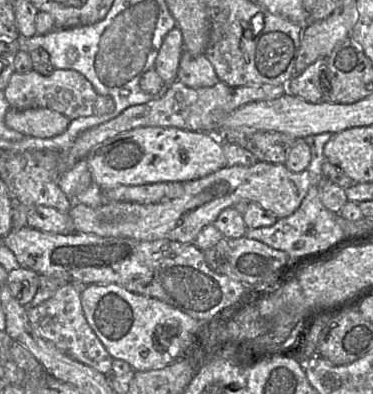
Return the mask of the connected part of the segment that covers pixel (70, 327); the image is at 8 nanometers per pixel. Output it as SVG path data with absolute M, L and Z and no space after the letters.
M66 283L55 294L35 307L27 307L27 317L35 332L59 350L104 375L112 372L113 358L88 324L81 303L81 289Z

